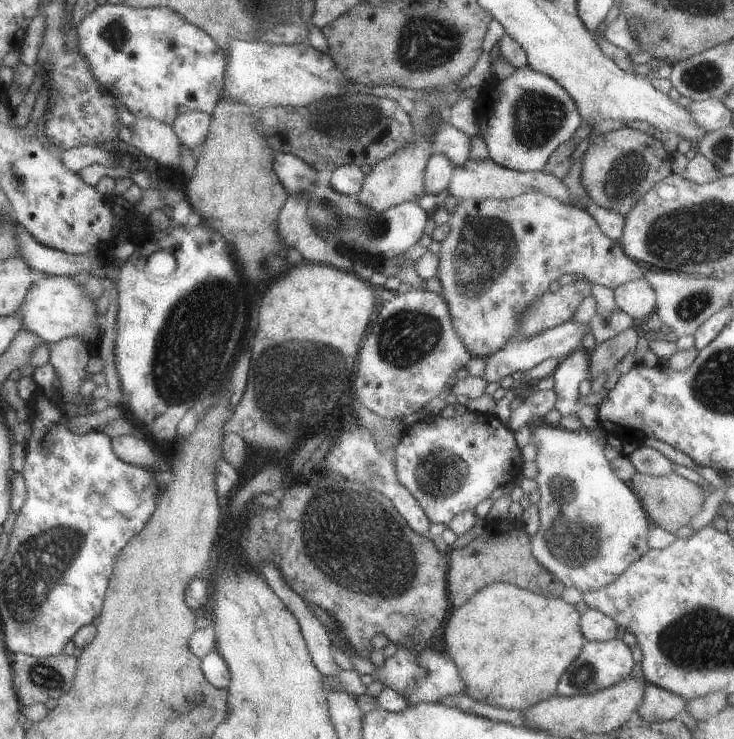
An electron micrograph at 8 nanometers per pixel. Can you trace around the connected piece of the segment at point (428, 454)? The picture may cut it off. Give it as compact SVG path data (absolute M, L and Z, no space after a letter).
M466 411L453 418L441 418L439 415L427 414L424 419L415 422L409 428L403 427L401 440L393 454L393 468L397 474L397 482L405 486L417 505L423 510L431 523L447 525L449 520L465 510L474 510L475 506L491 498L495 488L520 476L522 462L519 460L519 449L514 442L514 434L492 413Z

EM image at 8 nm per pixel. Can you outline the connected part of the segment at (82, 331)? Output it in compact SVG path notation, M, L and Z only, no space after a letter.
M53 275L40 278L31 284L25 292L23 302L13 314L19 316L20 328L35 334L45 344L56 342L65 336L79 336L84 343L87 343L100 336L102 327L102 318L96 318L95 315L95 304L96 300L83 294L75 278Z

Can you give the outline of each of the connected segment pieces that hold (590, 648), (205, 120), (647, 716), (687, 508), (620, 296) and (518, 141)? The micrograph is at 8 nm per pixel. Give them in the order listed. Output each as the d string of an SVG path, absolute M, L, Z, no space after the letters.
M609 639L608 641L587 641L573 662L565 669L559 677L554 694L564 697L573 695L584 695L594 693L596 690L610 687L621 678L628 677L633 666L631 651L619 639Z
M187 110L187 112L179 114L170 126L179 143L187 146L191 153L195 154L205 139L209 122L211 122L209 114Z
M645 684L635 712L647 722L669 721L683 712L685 704L685 698L658 686Z
M673 471L663 476L650 476L635 472L626 485L639 500L649 522L669 533L674 533L682 526L685 527L685 524L701 510L701 504L707 495L699 486L676 475Z
M645 278L629 280L612 290L618 310L634 322L641 322L654 310L654 293Z
M527 66L503 80L491 74L478 91L474 101L478 135L487 146L488 159L513 171L541 172L553 150L570 140L581 122L573 98L552 78Z

